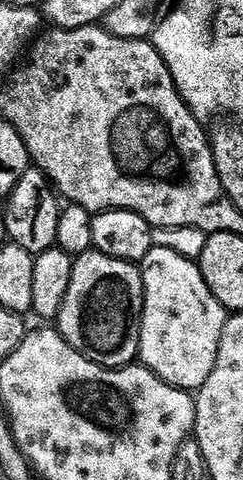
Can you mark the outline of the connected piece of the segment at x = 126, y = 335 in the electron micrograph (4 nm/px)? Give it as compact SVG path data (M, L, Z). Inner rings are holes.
M92 249L74 259L72 285L68 285L68 297L64 297L64 305L56 320L56 329L68 341L68 345L88 357L88 361L101 367L129 367L140 355L143 305L141 270L135 264L125 263Z

